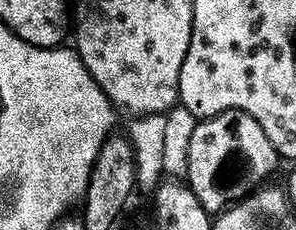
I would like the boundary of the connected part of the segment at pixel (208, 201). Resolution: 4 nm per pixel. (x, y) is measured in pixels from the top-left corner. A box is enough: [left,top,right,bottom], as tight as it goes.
[184,111,280,213]

